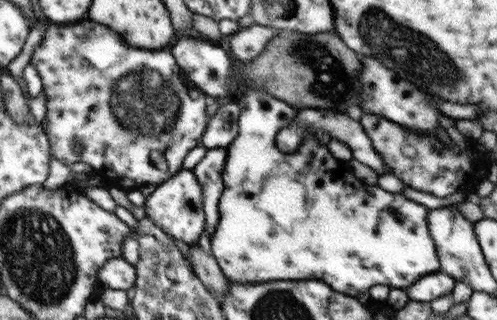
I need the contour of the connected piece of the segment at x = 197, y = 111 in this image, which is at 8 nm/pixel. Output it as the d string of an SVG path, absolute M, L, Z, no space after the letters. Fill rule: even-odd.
M91 20L73 26L47 24L45 37L35 49L30 63L39 72L42 91L47 98L43 128L50 140L50 154L69 166L79 161L89 164L102 175L107 188L117 186L129 192L147 190L151 184L163 184L183 168L183 159L196 147L206 129L209 120L206 93L189 83L169 48L150 50L149 53L142 48L131 48L120 34ZM77 146L82 150L79 151ZM153 150L161 152L168 162L165 172L151 160Z

